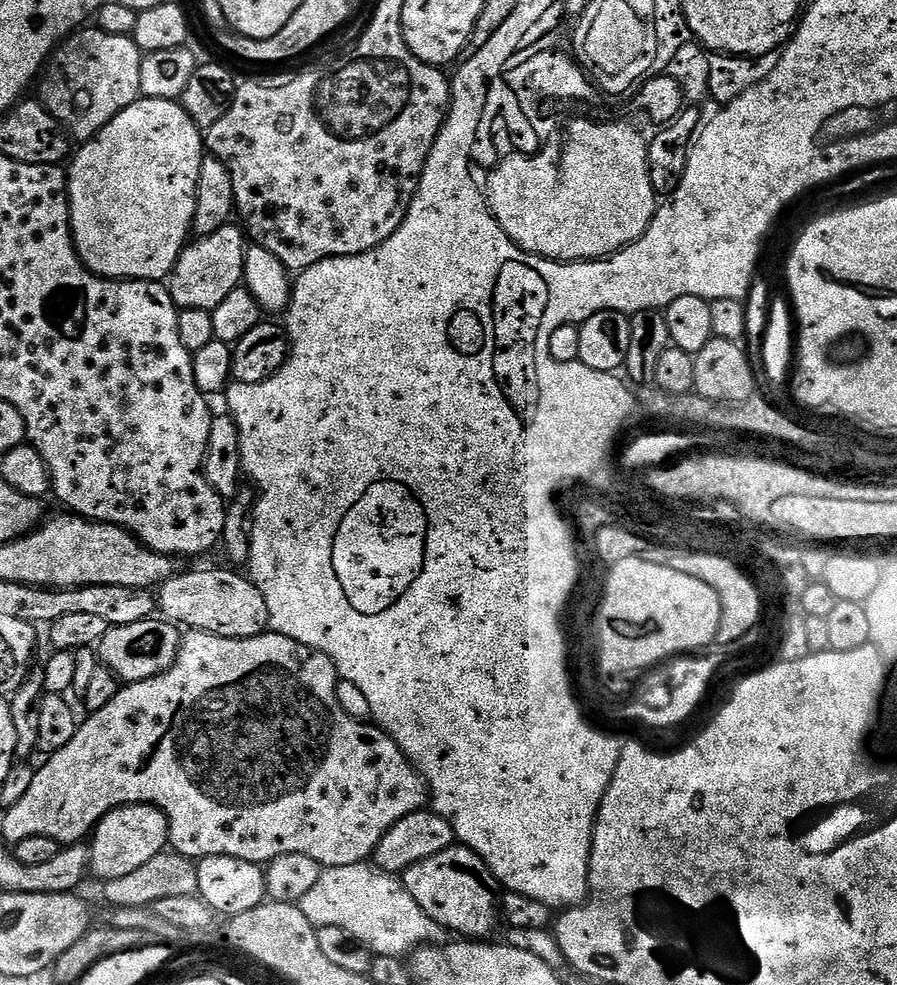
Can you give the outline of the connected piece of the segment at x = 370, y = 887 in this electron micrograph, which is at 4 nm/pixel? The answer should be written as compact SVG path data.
M367 863L326 868L321 871L318 882L314 882L310 894L300 899L299 908L316 928L337 928L351 937L357 944L364 945L369 953L376 956L407 957L421 946L431 945L442 935L442 929L435 924L422 907L407 892L403 883L395 875L377 870Z

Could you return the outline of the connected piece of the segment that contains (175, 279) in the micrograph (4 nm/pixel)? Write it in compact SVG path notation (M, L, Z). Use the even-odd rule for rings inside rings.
M236 222L224 224L209 236L193 239L180 253L178 262L172 267L172 272L166 281L168 293L172 295L172 301L176 304L177 309L198 308L211 312L213 308L218 306L218 302L222 302L230 294L230 290L241 287L244 278L245 251L246 233L243 227Z

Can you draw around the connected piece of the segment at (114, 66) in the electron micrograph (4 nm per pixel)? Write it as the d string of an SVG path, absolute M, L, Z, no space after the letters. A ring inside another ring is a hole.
M95 26L88 27L73 31L53 51L38 80L40 103L80 142L91 140L119 112L142 96L140 47L132 41L131 36L106 34Z

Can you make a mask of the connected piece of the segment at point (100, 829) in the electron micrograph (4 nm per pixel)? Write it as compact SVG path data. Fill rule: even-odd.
M126 804L105 814L90 836L90 872L100 882L126 878L169 847L168 819L152 804Z

